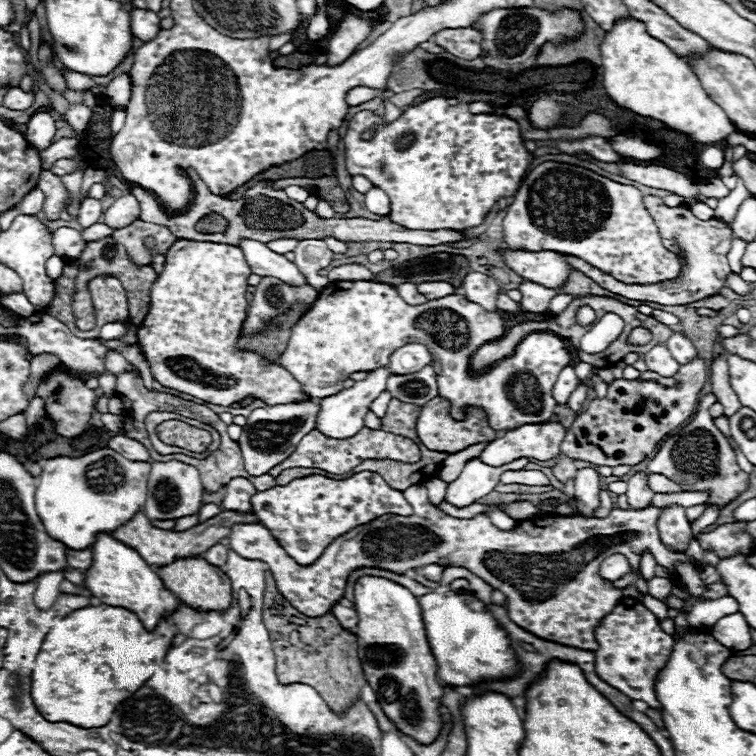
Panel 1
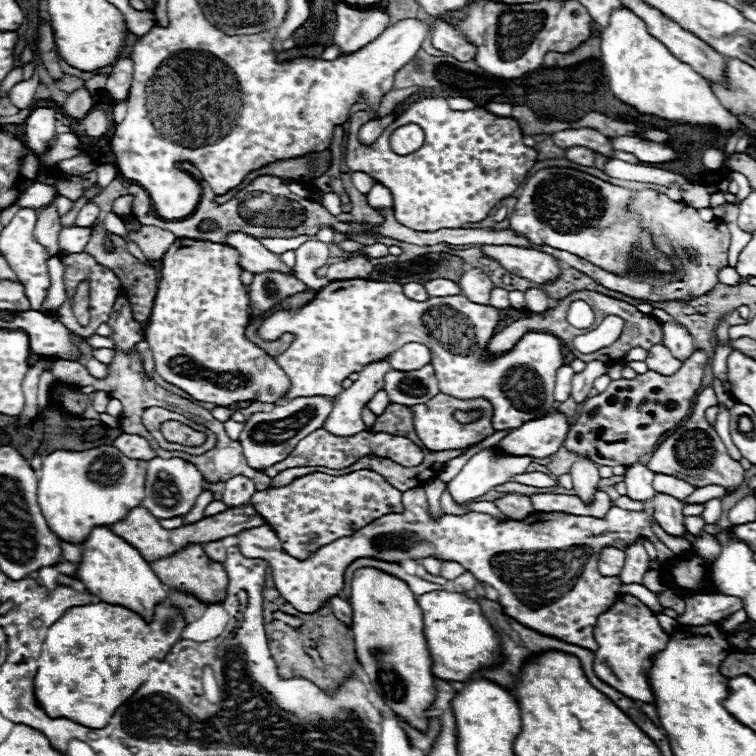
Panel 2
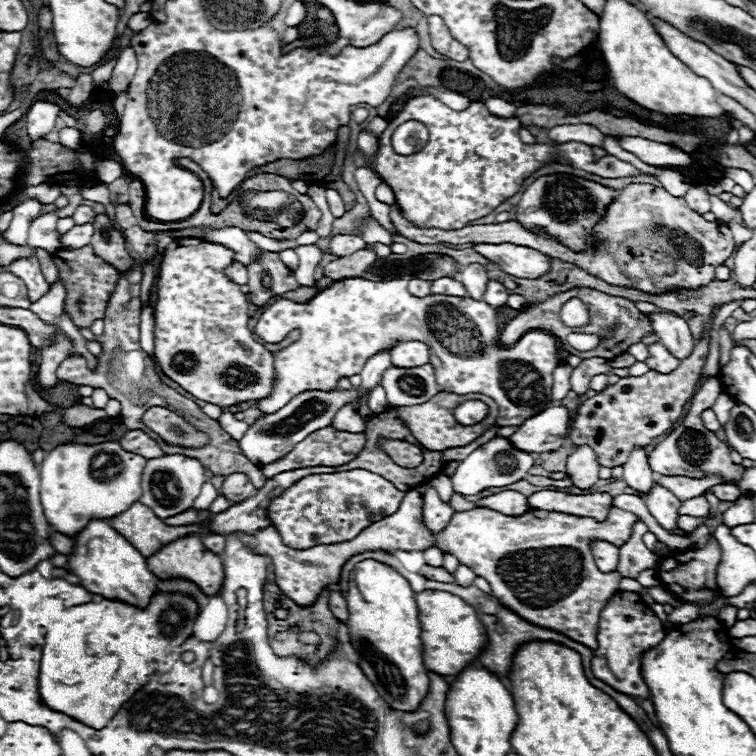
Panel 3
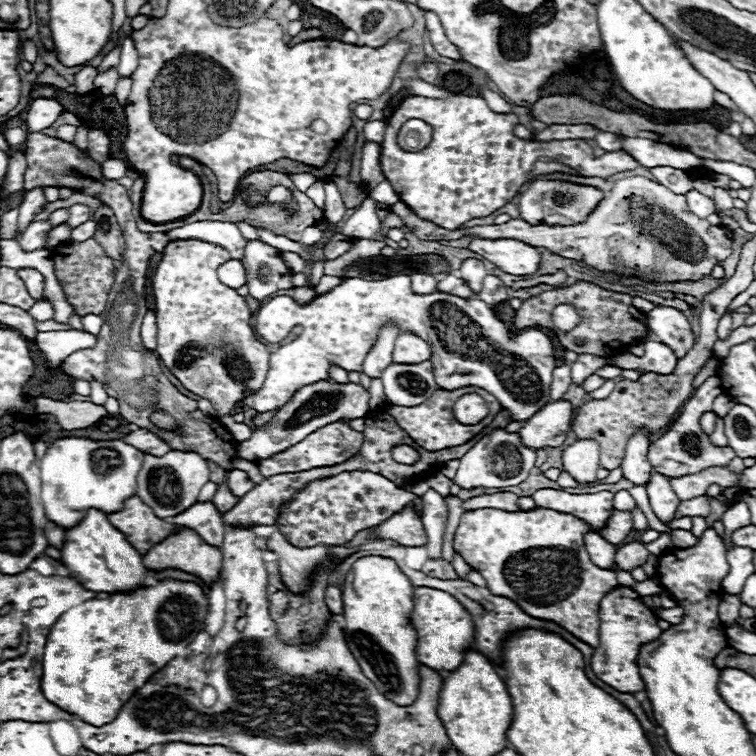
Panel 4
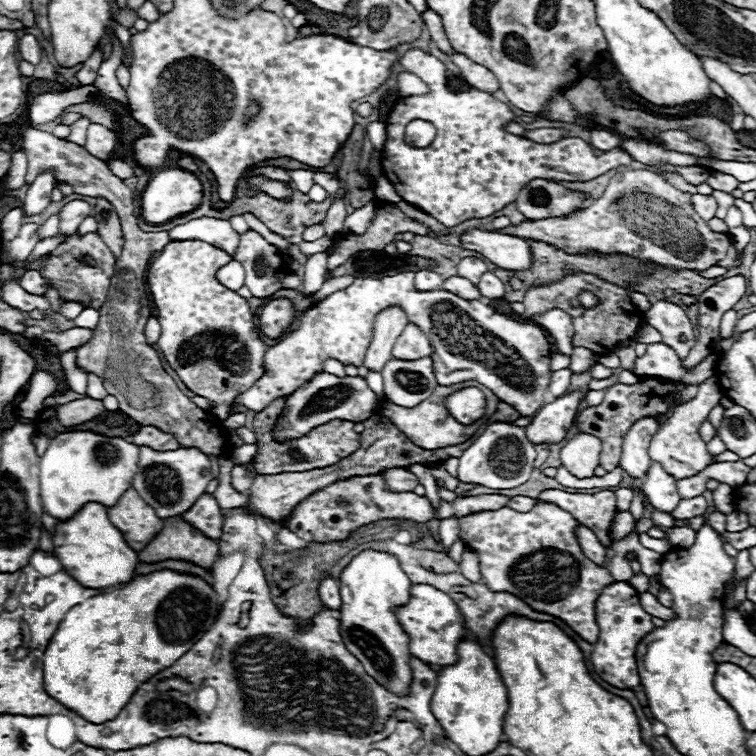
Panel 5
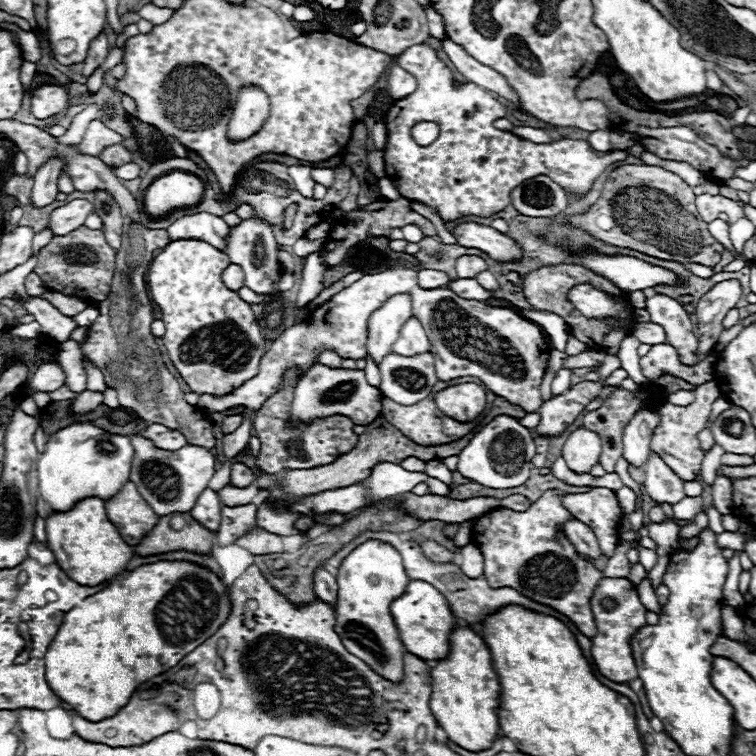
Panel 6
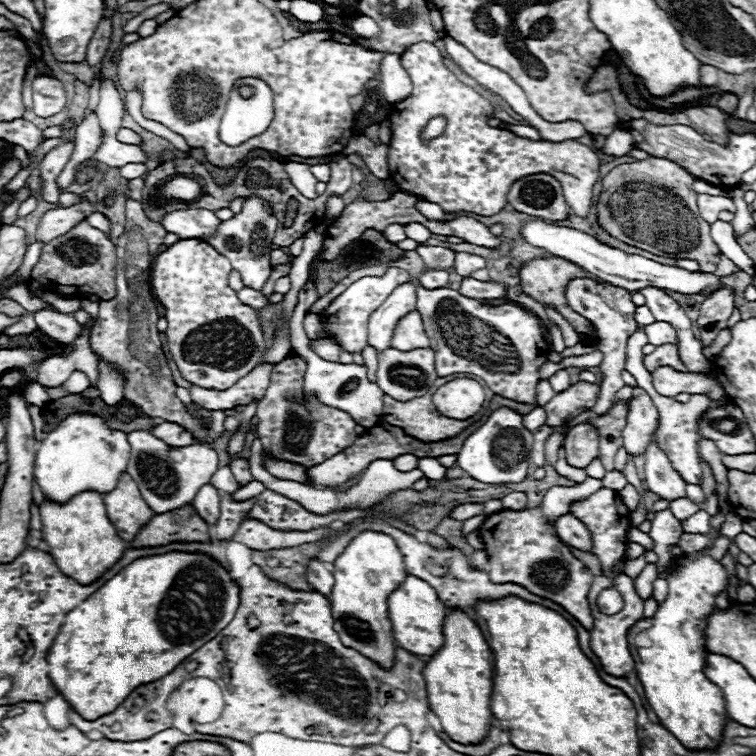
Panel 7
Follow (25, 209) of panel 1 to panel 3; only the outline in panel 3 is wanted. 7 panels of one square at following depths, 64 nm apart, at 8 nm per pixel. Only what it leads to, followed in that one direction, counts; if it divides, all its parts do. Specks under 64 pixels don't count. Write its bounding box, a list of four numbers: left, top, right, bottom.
[24,184,60,204]

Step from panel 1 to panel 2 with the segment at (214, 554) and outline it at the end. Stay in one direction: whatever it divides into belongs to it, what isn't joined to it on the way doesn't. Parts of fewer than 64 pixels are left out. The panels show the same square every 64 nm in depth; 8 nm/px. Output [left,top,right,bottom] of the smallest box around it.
[204,540,226,564]

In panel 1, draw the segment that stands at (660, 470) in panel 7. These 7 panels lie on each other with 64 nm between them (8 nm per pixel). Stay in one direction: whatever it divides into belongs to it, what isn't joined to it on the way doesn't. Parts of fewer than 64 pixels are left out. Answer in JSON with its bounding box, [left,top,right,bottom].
[658,506,692,552]

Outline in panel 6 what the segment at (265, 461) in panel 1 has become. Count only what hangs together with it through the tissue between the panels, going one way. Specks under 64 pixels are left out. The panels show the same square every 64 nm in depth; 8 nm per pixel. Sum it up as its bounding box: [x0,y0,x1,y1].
[292,364,382,424]

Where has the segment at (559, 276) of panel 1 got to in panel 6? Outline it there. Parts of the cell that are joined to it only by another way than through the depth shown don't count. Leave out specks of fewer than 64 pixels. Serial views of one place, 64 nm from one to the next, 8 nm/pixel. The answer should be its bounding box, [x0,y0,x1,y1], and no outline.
[452,222,522,262]

